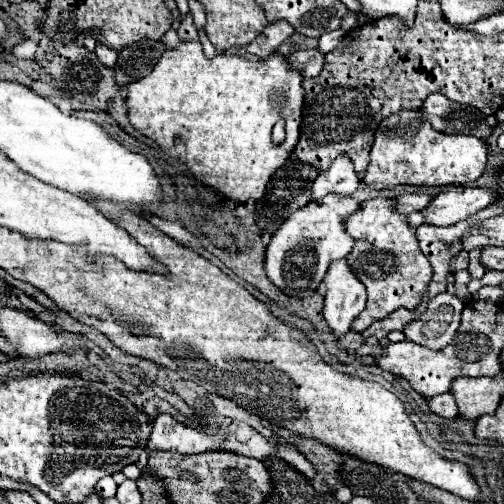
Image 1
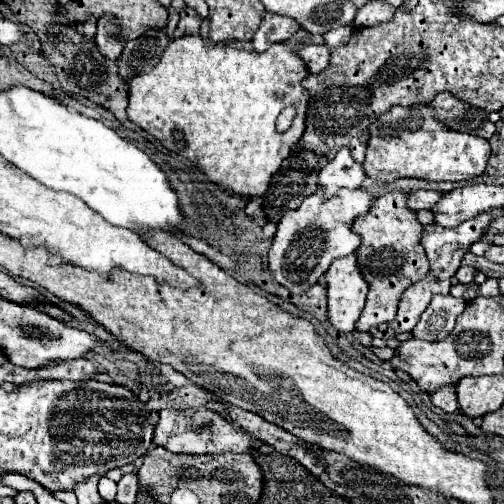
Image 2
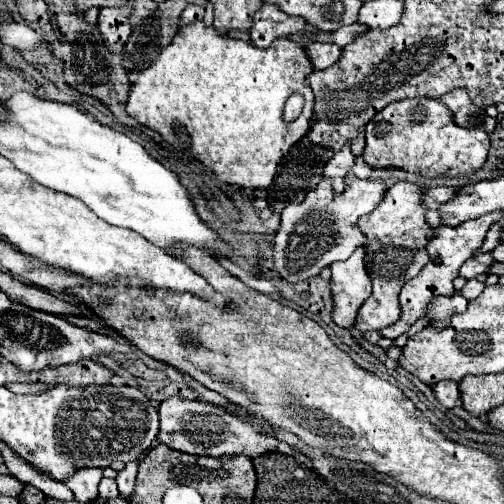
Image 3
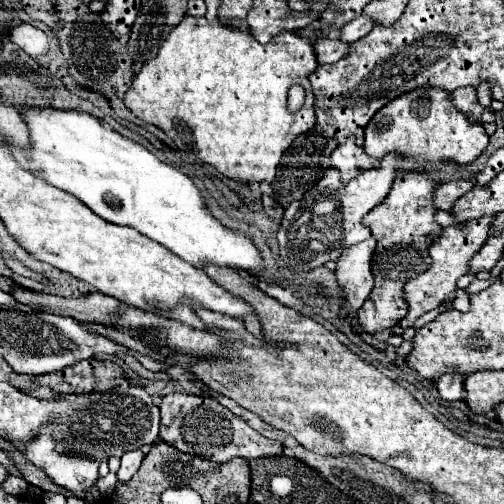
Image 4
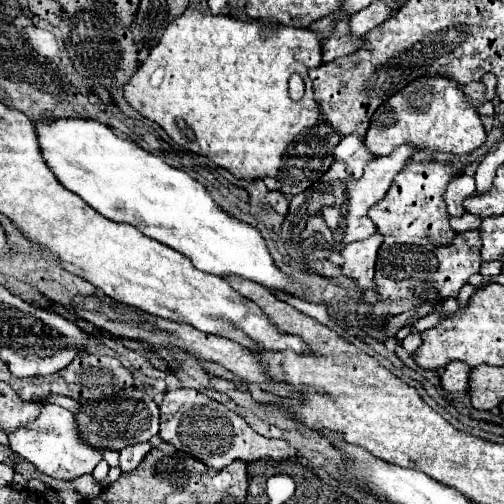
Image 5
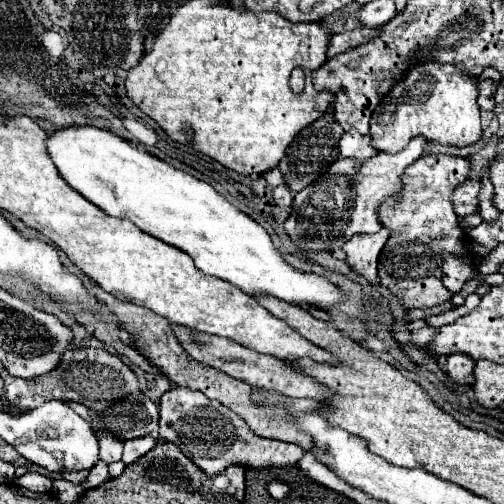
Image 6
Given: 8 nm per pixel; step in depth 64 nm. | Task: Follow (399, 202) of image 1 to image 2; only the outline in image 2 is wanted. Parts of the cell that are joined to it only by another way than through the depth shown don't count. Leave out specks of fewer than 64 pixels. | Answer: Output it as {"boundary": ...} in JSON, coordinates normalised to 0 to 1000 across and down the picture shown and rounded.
{"boundary":[[[829,377],[829,381],[821,381],[821,385],[813,385],[813,389],[810,389],[806,405],[810,405],[810,413],[817,413],[821,421],[829,421],[829,417],[853,417],[853,413],[869,401],[869,393],[873,393],[873,389],[877,389],[877,381]]]}

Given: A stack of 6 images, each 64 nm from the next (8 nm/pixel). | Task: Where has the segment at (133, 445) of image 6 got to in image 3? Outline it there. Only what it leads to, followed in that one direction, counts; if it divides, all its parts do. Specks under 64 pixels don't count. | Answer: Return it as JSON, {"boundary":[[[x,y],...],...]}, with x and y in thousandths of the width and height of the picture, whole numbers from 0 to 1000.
{"boundary":[[[274,913],[254,917],[250,929],[242,937],[234,937],[234,972],[238,972],[238,988],[258,992],[262,976],[266,976],[266,956],[270,956],[270,937],[274,937]]]}

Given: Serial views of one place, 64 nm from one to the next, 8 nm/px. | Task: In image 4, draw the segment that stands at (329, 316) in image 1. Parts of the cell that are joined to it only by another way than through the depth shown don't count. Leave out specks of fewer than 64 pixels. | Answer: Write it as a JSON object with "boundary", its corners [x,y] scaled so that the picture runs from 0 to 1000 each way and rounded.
{"boundary":[[[730,472],[714,484],[702,484],[698,492],[683,496],[683,508],[667,520],[667,556],[679,567],[679,615],[675,627],[690,631],[702,627],[706,615],[722,603],[722,595],[734,587],[742,567],[742,548],[734,536],[734,516],[742,500],[746,476]]]}

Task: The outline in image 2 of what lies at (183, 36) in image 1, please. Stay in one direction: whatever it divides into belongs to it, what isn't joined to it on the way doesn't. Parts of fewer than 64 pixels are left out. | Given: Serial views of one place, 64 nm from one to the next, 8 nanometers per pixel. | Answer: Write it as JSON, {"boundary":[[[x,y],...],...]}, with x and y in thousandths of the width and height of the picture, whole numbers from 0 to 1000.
{"boundary":[[[365,16],[357,24],[357,44],[349,56],[349,71],[373,71],[373,67],[393,67],[401,40],[393,40],[389,24],[381,16]]]}

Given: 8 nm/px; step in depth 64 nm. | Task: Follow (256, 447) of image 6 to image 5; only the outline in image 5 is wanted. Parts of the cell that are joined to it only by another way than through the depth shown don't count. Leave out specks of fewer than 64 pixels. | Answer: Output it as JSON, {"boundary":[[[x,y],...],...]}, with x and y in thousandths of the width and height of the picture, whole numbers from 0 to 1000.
{"boundary":[[[357,770],[325,782],[325,794],[317,802],[317,869],[349,885],[357,897],[377,901],[389,913],[437,933],[460,921],[460,913],[480,913],[480,917],[504,917],[516,909],[567,913],[587,901],[587,893],[571,877],[516,865],[464,813],[373,770]]]}

